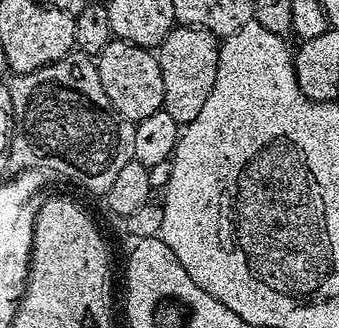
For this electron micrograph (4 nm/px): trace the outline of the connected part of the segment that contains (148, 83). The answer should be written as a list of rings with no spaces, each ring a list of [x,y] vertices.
[[[110,39],[107,46],[95,58],[99,92],[105,96],[108,107],[122,121],[136,122],[143,118],[151,118],[151,114],[163,108],[163,74],[159,70],[156,55],[148,48],[140,48],[129,44],[126,40]]]

